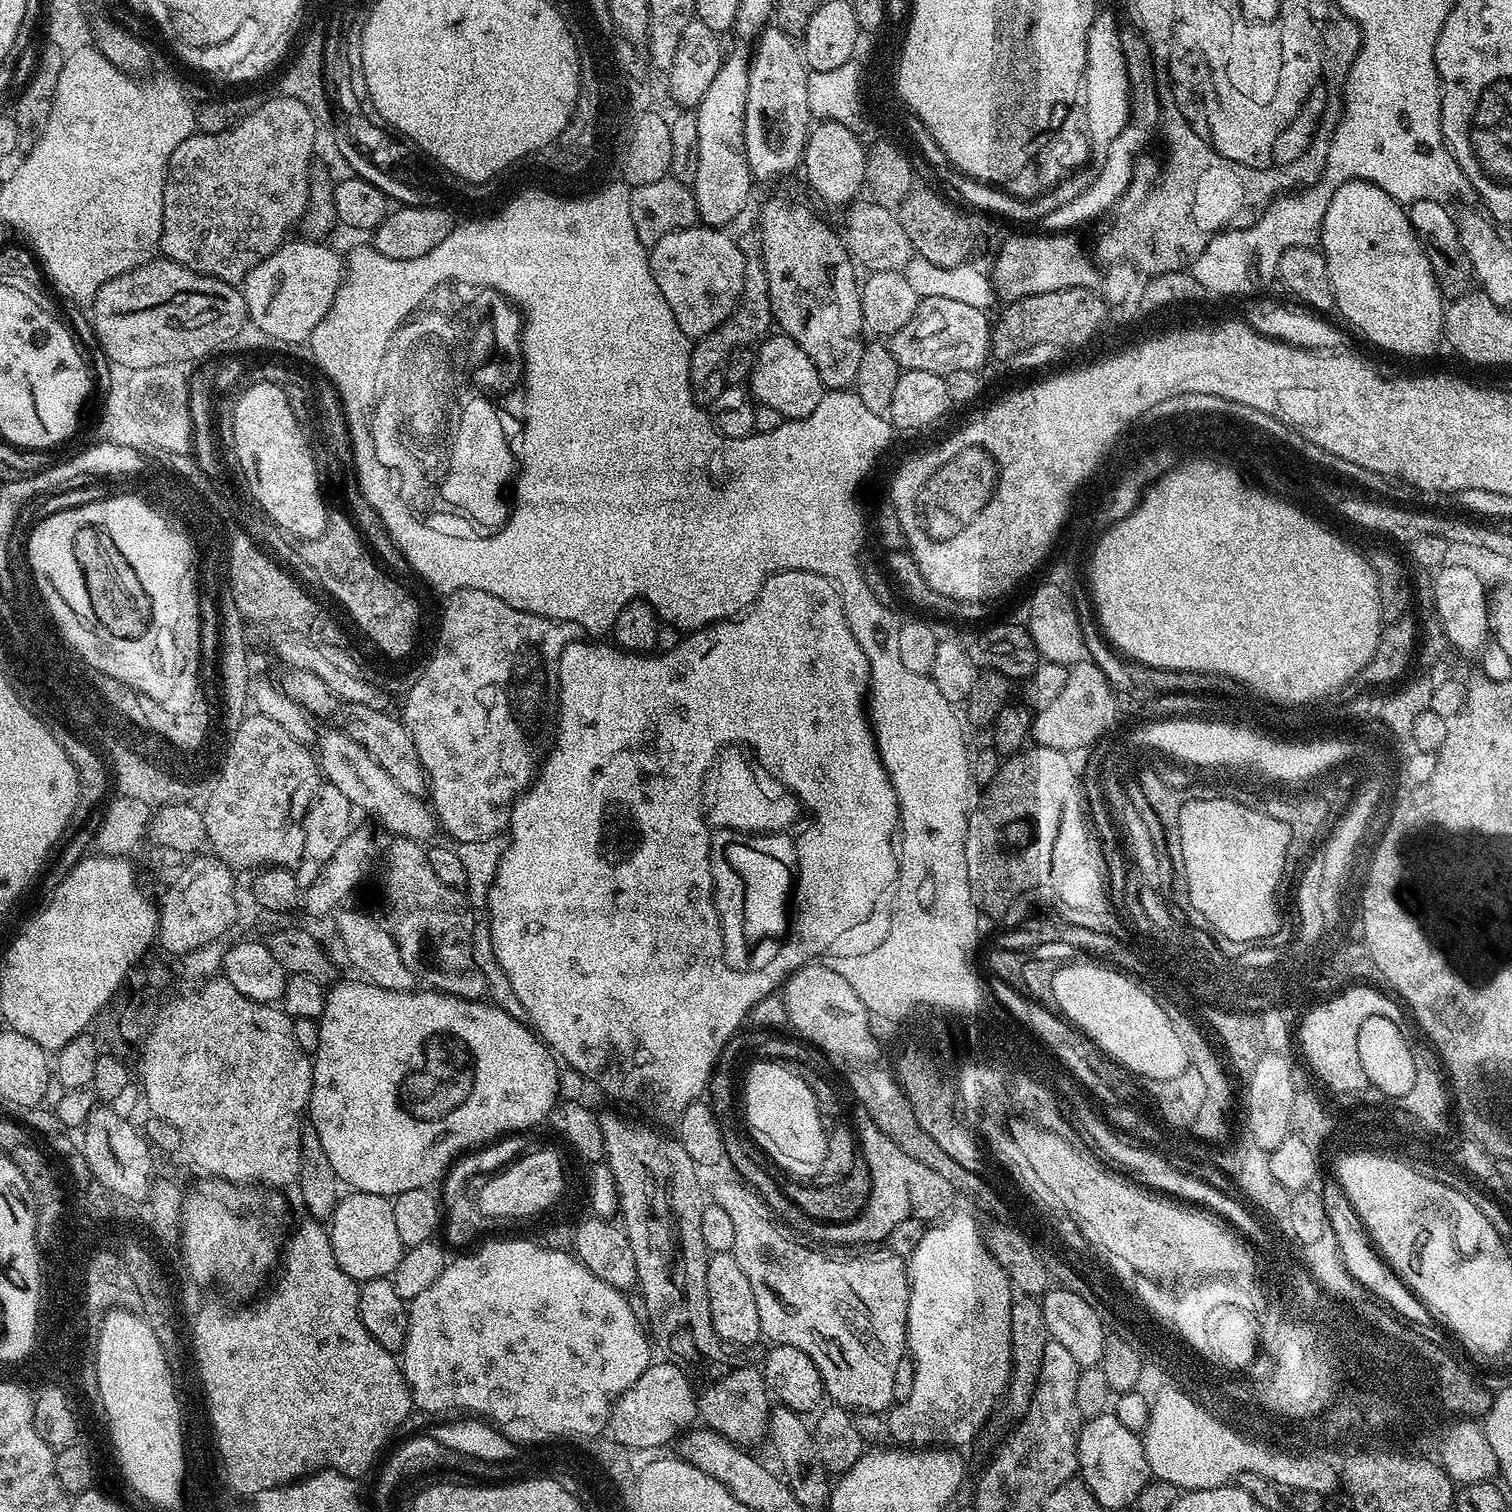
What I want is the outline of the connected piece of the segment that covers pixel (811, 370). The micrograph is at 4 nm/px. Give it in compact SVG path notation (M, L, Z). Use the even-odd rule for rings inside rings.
M783 334L769 335L757 348L760 349L754 353L752 372L746 381L753 397L761 405L773 407L790 420L810 414L822 399L822 377L814 362L810 362L806 350Z

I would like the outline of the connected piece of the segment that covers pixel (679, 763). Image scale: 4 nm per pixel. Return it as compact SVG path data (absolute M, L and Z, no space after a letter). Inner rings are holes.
M790 569L790 570L788 570L788 571L786 571L786 572L778 572L778 573L774 573L774 574L773 574L773 575L772 575L772 576L771 576L771 577L769 577L769 578L768 578L768 579L767 579L767 580L766 580L766 581L765 581L765 583L764 583L764 585L763 585L763 586L762 586L762 588L761 588L761 592L760 592L760 593L758 593L758 595L757 595L757 598L756 598L756 600L755 600L755 601L753 601L753 603L752 603L752 604L750 604L750 605L748 605L748 607L747 607L747 609L746 609L746 611L745 611L745 612L744 612L744 613L743 613L743 614L740 614L740 615L737 615L737 616L736 616L736 617L735 617L735 618L729 618L729 619L727 619L727 620L717 620L717 621L716 621L716 623L714 623L714 624L709 624L709 625L708 625L708 627L707 627L707 628L698 628L698 629L695 629L695 630L692 630L692 631L689 631L689 632L688 632L688 633L687 633L687 635L685 635L685 636L684 636L684 637L683 637L683 640L682 640L682 641L681 641L681 643L680 643L680 644L679 644L679 645L678 645L678 646L677 646L677 648L676 648L676 649L672 649L672 650L670 650L670 651L669 651L669 652L661 652L661 653L659 653L659 654L637 654L637 653L634 653L634 652L626 652L626 651L624 651L624 649L623 649L623 648L621 648L621 647L619 647L619 646L613 646L613 645L612 645L612 644L611 644L611 643L608 643L608 644L609 644L609 645L608 645L608 644L587 644L587 642L586 642L586 641L587 641L587 639L584 639L584 638L581 638L581 639L579 639L579 640L576 640L576 641L575 641L575 642L574 642L574 643L572 643L572 644L568 644L568 645L567 645L567 646L565 646L565 647L564 647L564 649L563 649L563 650L562 650L562 658L561 658L561 659L560 659L560 661L559 661L559 662L558 662L558 682L559 682L559 683L560 683L560 691L559 691L559 693L558 693L558 709L559 709L559 708L560 708L560 725L558 725L558 726L557 726L557 728L556 728L556 748L552 748L552 749L550 749L550 750L549 750L549 752L548 752L548 757L546 757L546 758L545 758L545 760L544 760L544 765L542 765L542 764L543 764L543 760L542 760L542 763L541 763L541 764L540 764L540 765L539 765L539 768L540 768L540 767L541 767L541 768L540 768L540 773L538 773L538 772L539 772L539 768L538 768L538 771L537 771L537 772L536 772L536 773L535 773L535 776L534 776L534 779L533 779L533 780L532 780L532 781L531 781L531 783L529 783L529 784L528 784L528 785L527 785L527 787L525 787L525 789L524 789L524 791L523 791L523 792L521 792L521 793L520 793L520 795L519 795L519 796L517 796L517 797L516 797L516 799L515 799L515 800L513 800L513 801L512 801L512 803L511 803L511 805L510 805L510 807L511 807L511 810L512 810L512 813L511 813L511 814L510 814L510 818L509 818L509 819L508 819L508 826L507 826L507 829L506 829L506 832L507 832L507 835L508 835L508 836L509 836L509 834L510 834L510 835L512 835L512 841L511 841L511 838L510 838L510 839L509 839L509 840L508 840L508 841L507 841L507 844L506 844L506 847L505 847L505 850L504 850L504 852L503 852L503 853L502 853L502 854L501 854L501 860L500 860L500 864L499 864L499 865L498 865L498 866L497 866L497 870L496 870L496 876L495 876L495 877L494 877L494 878L493 878L493 882L492 882L492 884L491 884L491 885L490 885L490 886L489 886L489 894L488 894L488 903L487 903L487 907L486 907L486 914L488 914L488 915L486 915L486 921L487 921L487 922L488 922L488 924L489 924L489 929L490 929L490 938L491 938L491 939L492 939L492 946L493 946L493 950L494 950L494 957L495 957L495 958L497 958L497 960L498 960L498 963L499 963L499 965L500 965L500 966L502 966L502 971L503 971L503 973L505 973L505 974L506 974L506 977L507 977L507 978L510 978L510 983L511 983L511 989L513 989L513 990L514 990L514 994L518 994L518 999L519 999L519 1001L520 1001L520 1002L522 1002L522 1007L523 1007L523 1009L524 1009L524 1011L525 1011L525 1014L526 1014L526 1016L527 1016L527 1019L526 1019L526 1020L527 1020L527 1023L528 1023L528 1024L529 1024L529 1025L531 1025L531 1027L532 1027L532 1028L533 1028L533 1029L534 1029L534 1031L535 1031L535 1033L536 1033L536 1035L537 1035L537 1036L539 1036L539 1037L540 1037L540 1039L541 1039L541 1040L543 1040L543 1041L544 1041L544 1043L545 1043L545 1044L547 1044L547 1045L548 1045L548 1047L549 1047L549 1048L551 1048L551 1049L552 1049L552 1051L553 1051L553 1053L555 1053L555 1055L556 1055L556 1056L557 1056L557 1057L559 1057L559 1056L567 1056L567 1057L568 1057L568 1060L572 1060L572 1063L573 1063L573 1064L576 1064L576 1068L580 1068L580 1073L579 1073L579 1075L578 1075L578 1076L581 1076L581 1074L582 1074L582 1073L584 1073L584 1072L586 1072L586 1073L587 1073L587 1075L586 1075L586 1077L585 1077L585 1079L584 1079L584 1080L585 1080L585 1081L586 1081L586 1080L587 1080L587 1078L588 1078L588 1077L590 1077L590 1076L592 1076L592 1080L593 1080L593 1079L595 1079L595 1080L599 1080L599 1081L600 1081L600 1084L602 1084L602 1085L603 1085L603 1086L604 1086L604 1088L606 1088L606 1089L608 1089L608 1092L612 1092L612 1093L615 1093L615 1095L616 1095L616 1096L618 1096L618 1097L624 1097L624 1098L625 1098L625 1100L632 1100L632 1101L639 1101L639 1104L641 1104L641 1105L644 1105L644 1113L643 1113L643 1115L644 1115L644 1116L645 1116L645 1117L647 1117L647 1119L648 1119L648 1120L649 1120L649 1121L652 1121L652 1120L661 1120L661 1122L662 1122L662 1123L664 1123L664 1124L668 1124L668 1123L670 1123L670 1122L671 1122L671 1120L672 1120L672 1123L673 1123L673 1122L676 1122L676 1121L679 1121L679 1119L680 1119L680 1115L681 1115L681 1114L682 1114L682 1110L686 1110L686 1106L690 1106L690 1105L691 1105L691 1104L694 1104L694 1103L697 1103L697 1101L699 1101L699 1100L700 1100L700 1099L701 1099L701 1097L703 1097L703 1096L704 1096L704 1095L705 1095L705 1092L706 1092L706 1089L707 1089L707 1087L708 1087L708 1082L709 1082L709 1080L711 1080L711 1078L712 1078L712 1073L713 1073L713 1069L714 1069L714 1067L715 1067L715 1066L716 1066L716 1063L717 1063L717 1060L718 1060L718 1059L719 1059L719 1057L720 1057L720 1052L721 1052L721 1051L722 1051L722 1050L723 1050L723 1048L724 1048L724 1047L725 1047L725 1046L726 1046L726 1045L727 1045L727 1044L728 1044L728 1041L729 1041L729 1040L731 1040L731 1039L732 1039L732 1038L733 1038L733 1037L734 1037L734 1036L736 1036L736 1035L737 1035L737 1033L739 1033L739 1032L740 1032L740 1031L741 1031L741 1028L742 1028L742 1027L740 1027L740 1023L742 1023L742 1022L743 1022L743 1023L745 1023L745 1021L747 1021L747 1020L748 1020L748 1015L749 1015L749 1014L750 1014L750 1010L751 1010L751 1009L752 1009L752 1007L753 1007L753 1006L755 1006L755 1005L756 1005L756 1004L757 1004L757 1003L758 1003L758 1002L762 1002L762 998L766 998L766 997L767 997L767 996L770 996L770 995L773 995L773 993L775 993L775 992L776 992L776 991L777 991L777 989L779 989L779 988L780 988L780 987L781 987L781 985L783 985L783 983L784 983L784 981L785 981L785 980L787 980L787 979L788 979L788 977L789 977L789 976L791 976L791 975L792 975L792 973L794 973L794 972L796 972L796 971L797 971L797 970L799 970L799 969L800 969L800 968L801 968L801 966L802 966L802 965L803 965L803 964L804 964L804 954L808 954L808 952L810 952L810 950L808 950L808 948L812 948L812 950L816 950L816 957L817 957L817 956L818 956L818 955L819 955L819 954L821 954L821 953L822 953L822 951L821 951L821 948L824 948L824 944L828 944L828 940L832 940L832 936L836 936L836 932L844 932L844 928L848 928L848 924L856 924L856 920L860 920L860 916L864 916L864 912L868 912L868 908L872 908L872 900L876 900L876 892L880 892L880 888L884 888L884 884L888 884L888 880L892 880L892 852L888 852L888 832L892 832L892 820L896 820L896 800L892 800L892 788L888 788L888 780L884 780L884 772L880 772L880 766L881 766L881 761L880 761L880 753L879 753L879 752L877 752L877 751L876 751L876 742L875 742L875 739L874 739L874 733L873 733L873 731L872 731L872 729L871 729L871 727L870 727L870 716L869 716L869 713L868 713L868 712L867 712L867 711L866 711L866 697L867 697L867 694L868 694L868 686L869 686L869 683L870 683L870 678L871 678L871 670L870 670L870 666L869 666L869 665L868 665L868 664L867 664L867 658L866 658L866 654L864 654L864 653L863 653L863 652L862 652L862 646L860 646L860 645L859 645L859 644L858 644L858 639L856 639L856 638L854 638L854 633L853 633L853 631L852 631L852 630L850 630L850 623L849 623L849 622L847 622L847 616L846 616L846 614L845 614L845 613L844 613L844 602L843 602L843 598L842 598L842 596L841 596L841 595L840 595L840 590L839 590L839 588L838 588L838 587L837 587L837 585L836 585L836 583L835 583L835 582L834 582L834 581L831 581L831 580L830 580L830 578L826 578L826 577L824 577L824 576L823 576L823 575L822 575L822 574L820 574L820 573L814 573L814 572L807 572L807 571L806 571L806 570L800 570L800 569ZM708 828L724 828L724 830L728 830L728 832L730 832L730 834L734 834L734 836L716 836L716 840L712 840L712 838L710 838L710 836L712 836L712 834L708 834L708 832L704 832L704 830L708 830ZM776 838L788 838L788 840L792 840L792 842L794 842L794 844L796 844L796 848L798 848L798 854L800 854L800 866L802 866L802 882L804 882L804 884L802 884L802 886L800 886L800 900L798 900L798 906L800 906L800 910L802 910L802 912L804 912L804 918L802 918L802 920L804 920L804 928L806 928L806 934L808 934L808 938L810 938L810 940L806 940L806 938L800 938L800 934L798 934L798 932L796 932L796 928L794 928L794 922L792 922L792 906L786 906L786 904L784 904L784 892L788 892L788 864L792 864L792 848L788 848L788 840L776 840Z

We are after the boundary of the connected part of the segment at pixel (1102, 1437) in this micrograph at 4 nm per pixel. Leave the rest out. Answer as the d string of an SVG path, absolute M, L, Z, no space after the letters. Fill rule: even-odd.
M1114 1414L1095 1416L1081 1423L1078 1462L1079 1479L1083 1480L1090 1494L1098 1498L1105 1510L1131 1509L1150 1479L1143 1439L1134 1430L1126 1430L1126 1426L1122 1426Z

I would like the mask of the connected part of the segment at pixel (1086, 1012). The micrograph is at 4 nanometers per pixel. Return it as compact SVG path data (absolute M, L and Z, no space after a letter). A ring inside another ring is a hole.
M1089 962L1089 964L1068 964L1065 968L1064 965L1057 967L1056 973L1052 978L1050 991L1052 991L1053 998L1056 999L1057 1006L1055 1005L1055 1007L1058 1009L1059 1015L1063 1017L1069 1025L1072 1023L1073 1025L1071 1025L1071 1027L1083 1033L1092 1043L1100 1040L1100 1044L1108 1047L1108 1056L1111 1056L1114 1060L1130 1062L1130 1065L1135 1069L1146 1071L1150 1078L1152 1076L1165 1076L1165 1078L1168 1079L1171 1075L1178 1075L1180 1068L1187 1068L1186 1048L1180 1045L1180 1039L1177 1035L1172 1035L1170 1021L1164 1020L1163 1014L1157 1010L1155 1005L1151 1005L1146 996L1140 996L1138 989L1132 988L1132 983L1120 980L1112 972L1100 972L1100 967L1098 967L1095 962Z

